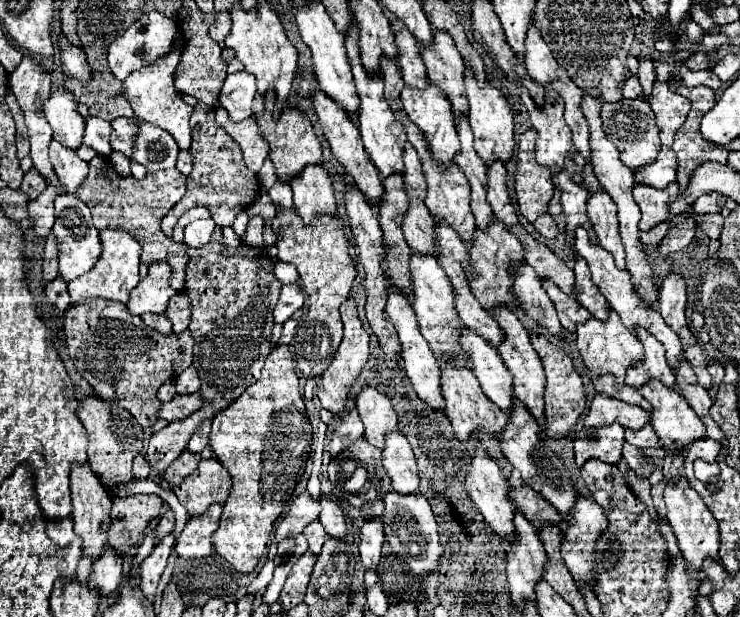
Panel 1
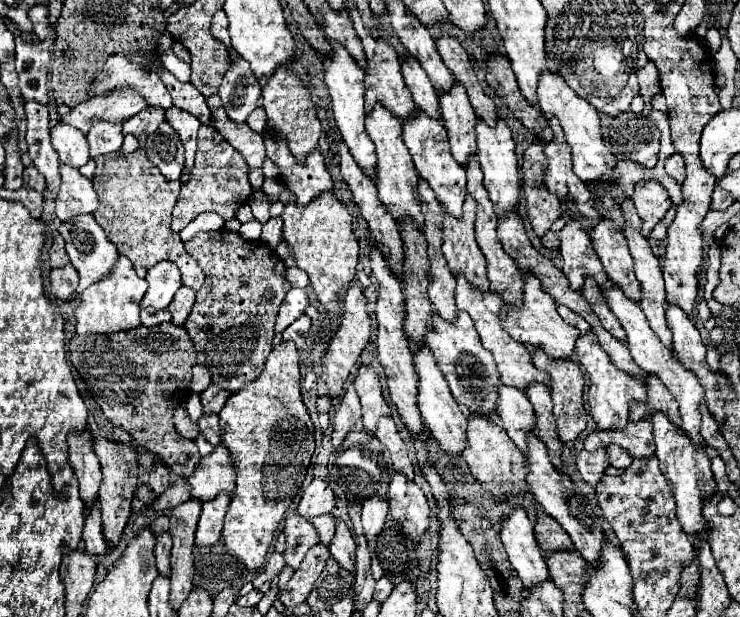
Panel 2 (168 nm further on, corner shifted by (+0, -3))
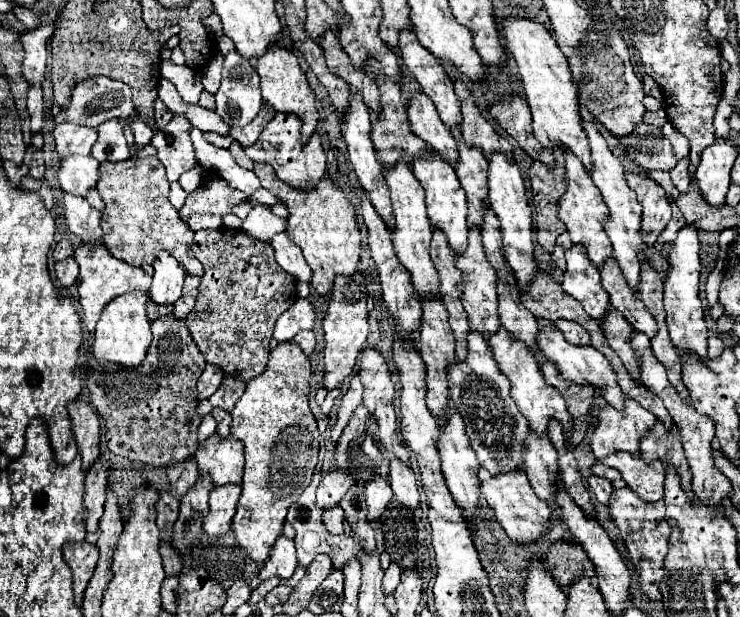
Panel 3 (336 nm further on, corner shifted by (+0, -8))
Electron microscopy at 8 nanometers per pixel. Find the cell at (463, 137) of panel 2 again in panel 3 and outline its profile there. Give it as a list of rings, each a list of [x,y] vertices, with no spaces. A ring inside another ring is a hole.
[[[460,128],[452,130],[452,136],[458,142],[460,160],[456,164],[456,176],[466,192],[468,200],[468,226],[482,228],[484,204],[486,204],[486,176],[488,176],[488,160],[482,156],[480,148],[468,148],[460,136]]]

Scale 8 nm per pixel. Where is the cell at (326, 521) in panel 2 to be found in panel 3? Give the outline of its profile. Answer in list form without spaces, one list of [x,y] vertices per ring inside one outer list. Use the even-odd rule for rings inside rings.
[[[334,506],[334,508],[324,510],[324,524],[326,524],[328,532],[342,534],[344,532],[344,512],[342,512],[342,508]]]

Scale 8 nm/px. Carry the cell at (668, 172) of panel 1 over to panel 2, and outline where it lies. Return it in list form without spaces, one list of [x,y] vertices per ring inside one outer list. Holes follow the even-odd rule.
[[[674,153],[674,155],[670,155],[668,159],[666,159],[666,173],[670,175],[670,177],[674,177],[678,183],[684,183],[684,159],[682,159],[682,155],[678,155],[678,153]]]

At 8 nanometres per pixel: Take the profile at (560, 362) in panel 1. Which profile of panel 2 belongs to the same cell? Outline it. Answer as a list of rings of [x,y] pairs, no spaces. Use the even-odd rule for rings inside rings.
[[[540,347],[534,351],[532,361],[538,369],[546,371],[552,379],[550,393],[552,393],[552,403],[554,403],[554,417],[556,417],[556,427],[558,427],[558,437],[562,443],[568,443],[576,439],[584,429],[586,429],[586,409],[582,403],[582,391],[584,391],[584,375],[580,367],[570,361],[570,359],[550,359]]]

